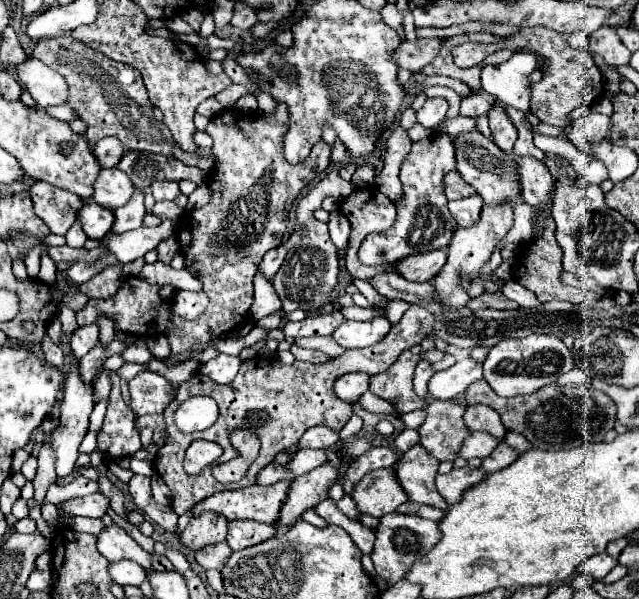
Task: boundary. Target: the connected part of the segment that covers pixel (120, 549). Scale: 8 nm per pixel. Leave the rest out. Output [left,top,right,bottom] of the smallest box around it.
[97,525,153,569]

